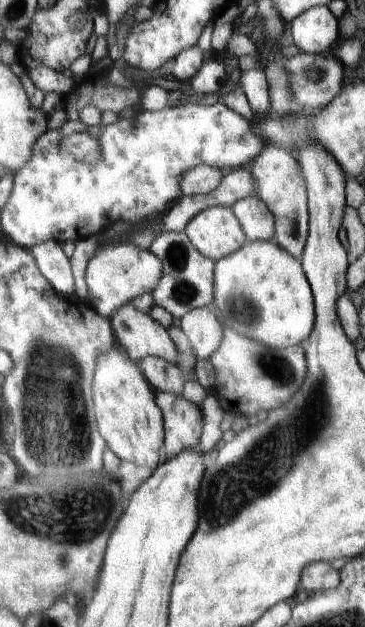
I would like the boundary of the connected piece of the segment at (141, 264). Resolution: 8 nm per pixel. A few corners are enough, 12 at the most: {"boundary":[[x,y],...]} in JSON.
{"boundary":[[109,243],[87,270],[92,306],[112,319],[162,283],[151,249]]}

